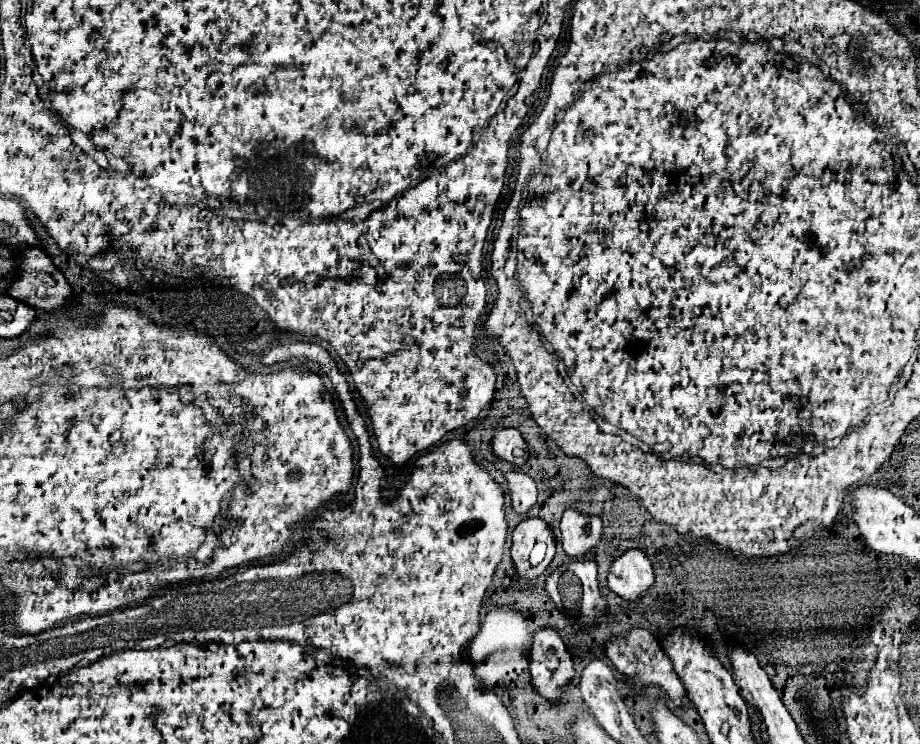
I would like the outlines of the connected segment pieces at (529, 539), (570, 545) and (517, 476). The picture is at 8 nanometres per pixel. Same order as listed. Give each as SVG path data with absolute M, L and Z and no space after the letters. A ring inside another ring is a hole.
M525 518L523 522L519 522L515 526L511 558L523 578L535 578L547 568L547 564L551 562L551 548L553 548L553 536L551 536L551 530L543 518ZM535 542L549 544L549 552L547 552L547 558L539 566L533 568L529 562L529 554L531 554Z
M565 508L561 516L561 546L569 556L581 556L589 552L601 538L601 518L587 516L577 508Z
M513 470L513 472L507 474L507 484L509 484L509 492L511 492L513 510L517 514L527 514L529 508L537 500L535 482L527 474L523 474L519 470Z

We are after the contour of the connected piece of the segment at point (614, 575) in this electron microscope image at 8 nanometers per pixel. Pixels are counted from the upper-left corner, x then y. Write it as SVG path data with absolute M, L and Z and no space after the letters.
M629 548L619 554L609 568L609 588L625 600L641 598L653 586L653 568L649 558L639 548Z

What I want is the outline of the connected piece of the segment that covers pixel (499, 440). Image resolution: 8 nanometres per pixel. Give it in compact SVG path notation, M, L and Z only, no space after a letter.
M503 428L499 430L493 440L493 452L497 458L501 460L509 460L515 466L521 466L527 462L529 458L529 450L527 450L527 440L521 436L521 432L517 428Z

